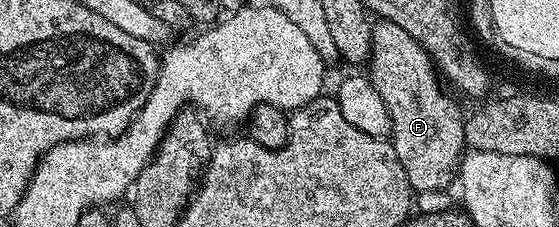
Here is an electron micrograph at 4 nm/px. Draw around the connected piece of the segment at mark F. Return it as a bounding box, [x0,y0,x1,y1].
[366,19,466,192]

